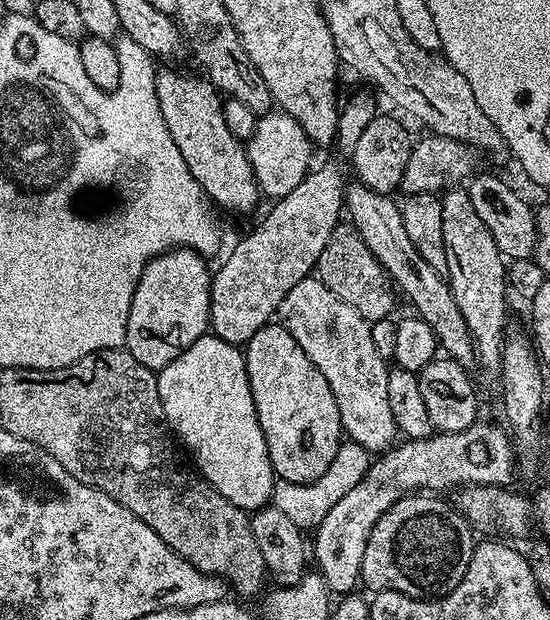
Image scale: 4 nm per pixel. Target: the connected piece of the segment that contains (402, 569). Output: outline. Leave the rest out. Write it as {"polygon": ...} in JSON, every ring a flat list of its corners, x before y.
{"polygon":[[406,495,392,505,375,523,367,539,367,551,363,551,361,581,369,591,390,589,408,597,432,599,446,597,467,575,475,544,475,533,468,521,457,512,452,504,440,501,437,495]]}

